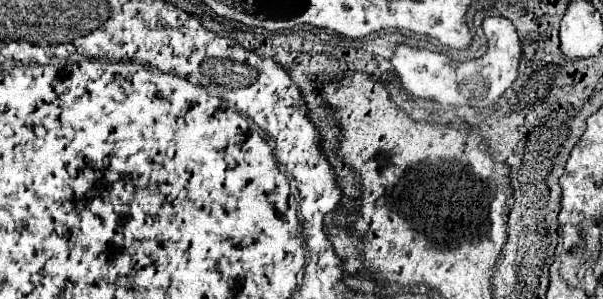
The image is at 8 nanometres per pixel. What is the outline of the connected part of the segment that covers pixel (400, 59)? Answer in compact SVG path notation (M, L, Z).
M487 16L483 20L483 32L487 36L487 54L483 54L481 58L473 58L467 62L451 62L447 56L439 52L397 44L389 62L399 74L403 86L413 96L435 100L443 106L487 108L487 106L493 106L499 100L499 96L517 78L521 44L519 44L515 26L503 16Z

